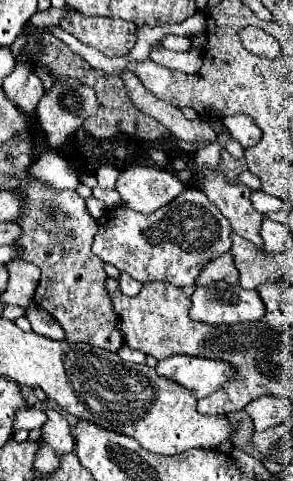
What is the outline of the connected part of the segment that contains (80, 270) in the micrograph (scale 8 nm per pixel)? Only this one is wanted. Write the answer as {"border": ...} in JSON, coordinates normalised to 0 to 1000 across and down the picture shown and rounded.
{"border":[[[89,372],[75,376],[68,397],[96,405],[96,418],[89,447],[55,459],[75,472],[75,493],[55,509],[82,514],[75,538],[130,551],[143,563],[116,626],[212,676],[225,709],[403,730],[423,717],[423,705],[396,680],[396,655],[355,601],[355,547],[307,518],[328,459],[300,447],[287,414],[259,397],[184,401],[150,385]]]}

